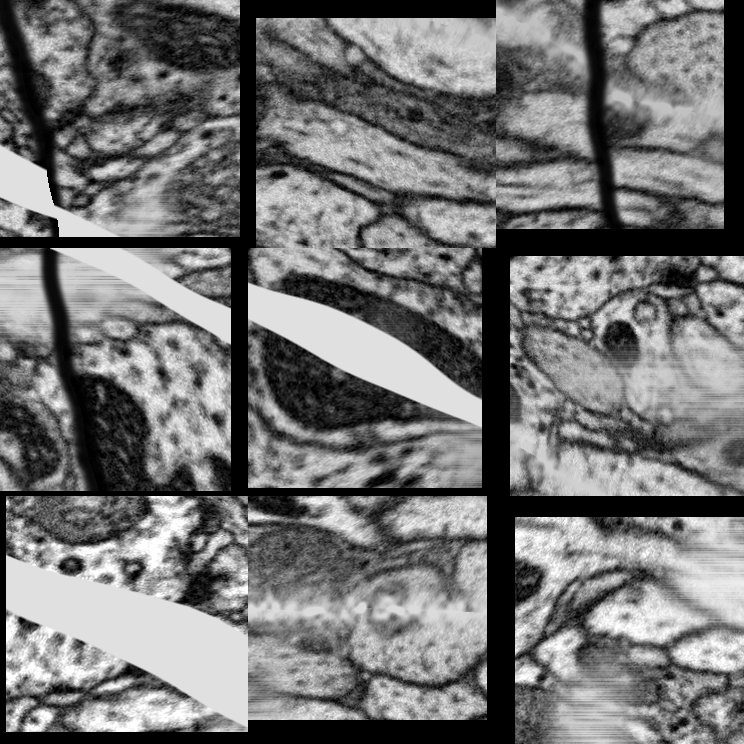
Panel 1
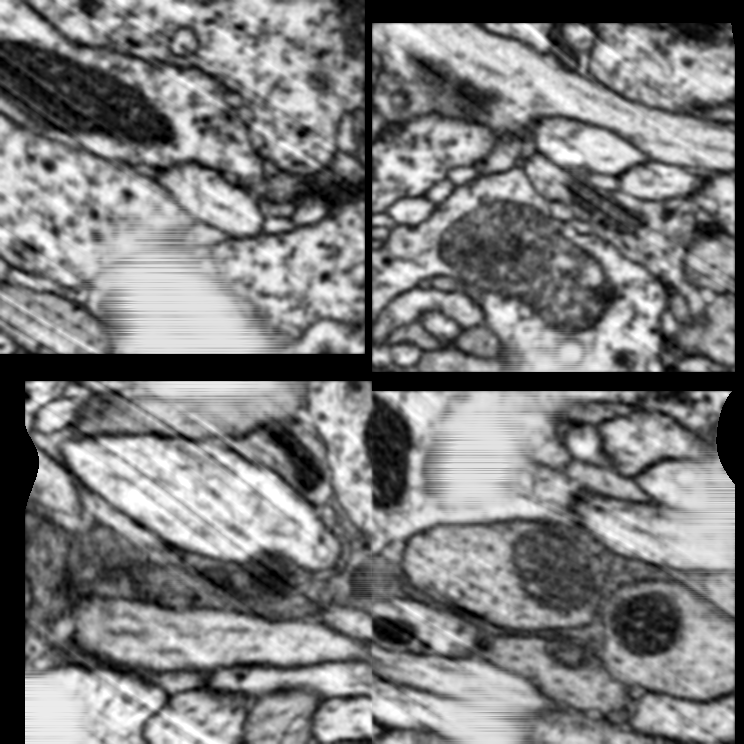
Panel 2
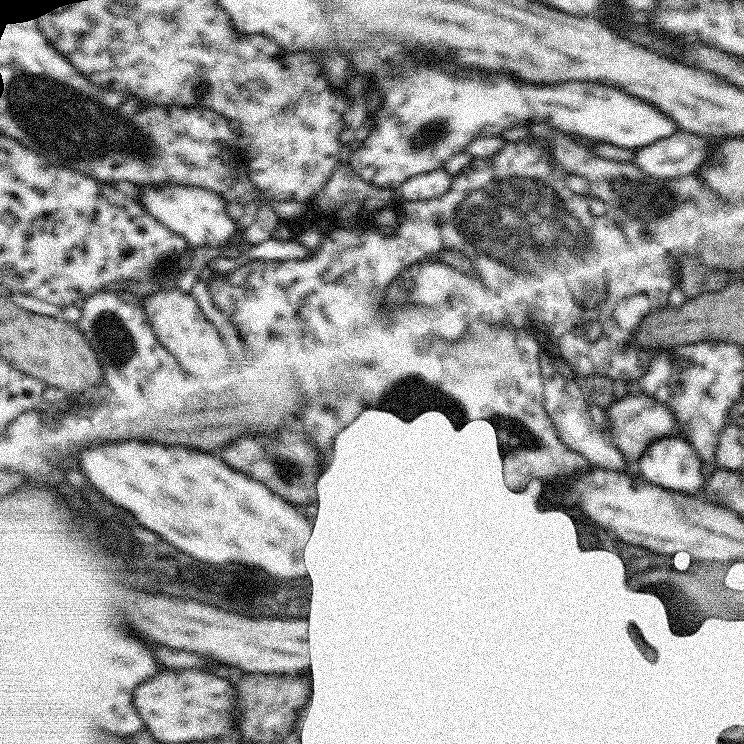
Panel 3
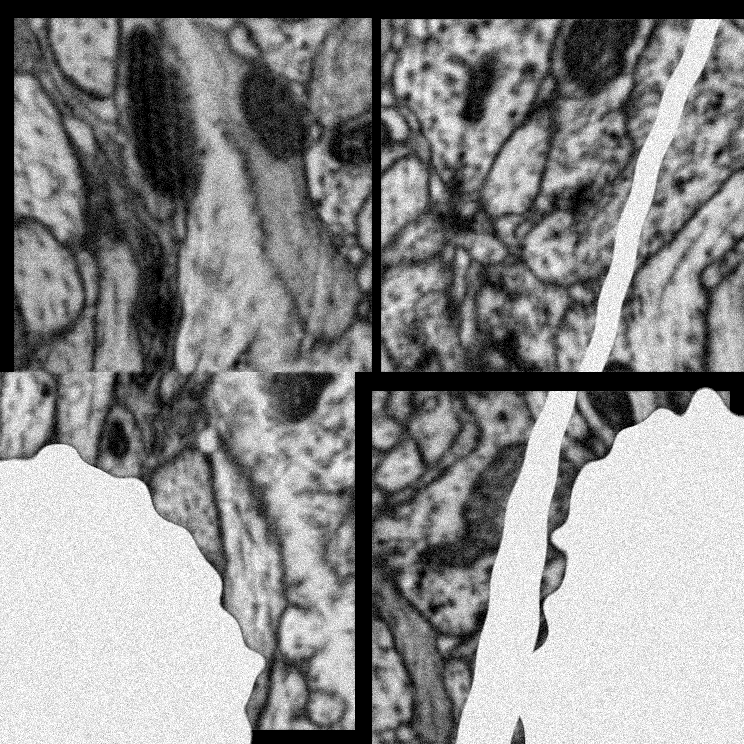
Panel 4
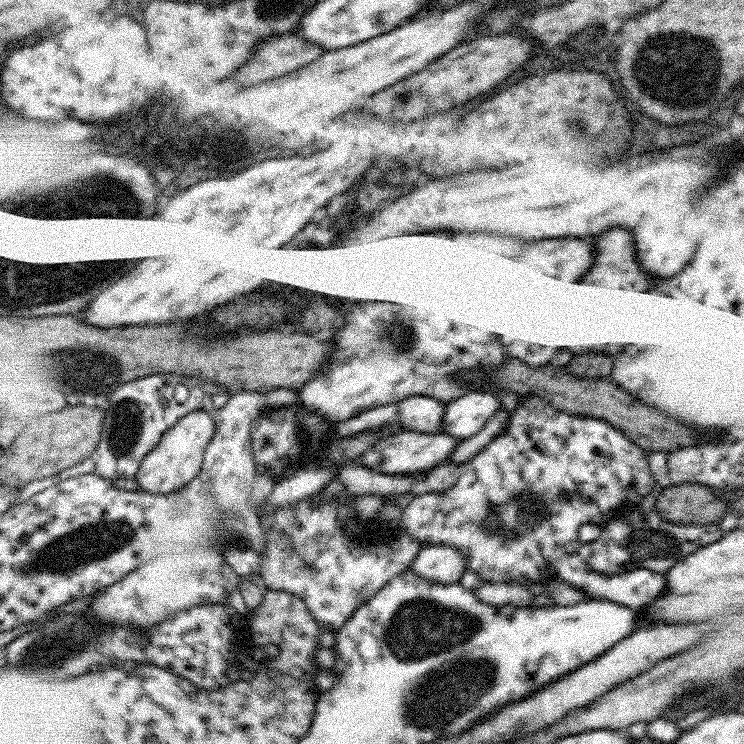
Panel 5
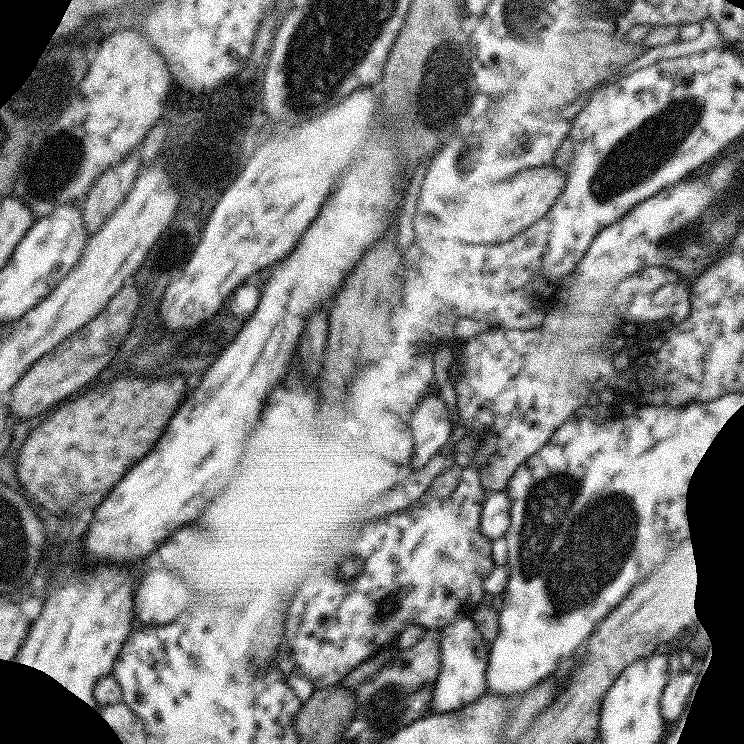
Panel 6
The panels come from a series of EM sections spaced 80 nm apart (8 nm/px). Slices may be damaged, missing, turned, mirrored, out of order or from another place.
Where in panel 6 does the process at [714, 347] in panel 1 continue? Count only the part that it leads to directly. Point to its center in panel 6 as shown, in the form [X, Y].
[497, 214]

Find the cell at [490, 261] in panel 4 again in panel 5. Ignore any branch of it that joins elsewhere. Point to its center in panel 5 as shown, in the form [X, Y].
[69, 539]

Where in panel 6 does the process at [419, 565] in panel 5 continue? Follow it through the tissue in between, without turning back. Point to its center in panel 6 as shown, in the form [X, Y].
[495, 518]

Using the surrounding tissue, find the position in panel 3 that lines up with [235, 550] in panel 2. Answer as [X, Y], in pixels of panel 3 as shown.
[209, 546]

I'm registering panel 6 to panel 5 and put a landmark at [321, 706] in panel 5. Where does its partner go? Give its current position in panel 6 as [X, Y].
[652, 419]

